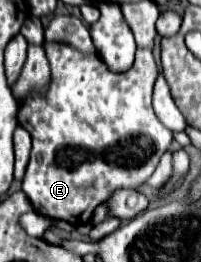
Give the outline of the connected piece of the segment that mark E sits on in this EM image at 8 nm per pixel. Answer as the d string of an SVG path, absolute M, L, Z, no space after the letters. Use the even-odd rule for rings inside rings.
M45 43L43 47L51 65L49 89L45 93L29 93L19 107L19 123L33 139L23 191L37 213L51 219L63 219L77 227L89 223L95 207L105 203L117 189L141 187L155 171L161 155L169 149L173 133L157 119L151 105L159 69L149 49L137 49L135 63L129 71L113 73L99 57L79 53L71 45Z

